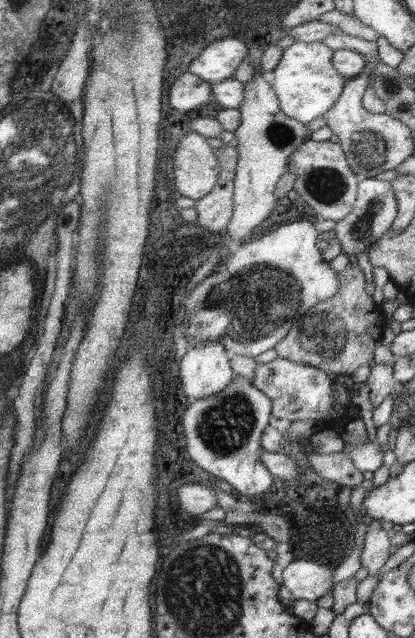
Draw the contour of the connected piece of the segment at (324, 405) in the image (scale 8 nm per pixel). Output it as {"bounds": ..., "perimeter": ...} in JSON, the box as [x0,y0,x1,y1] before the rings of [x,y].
{"bounds":[252,358,361,429],"perimeter":[[[277,358],[271,363],[258,365],[254,370],[252,384],[260,389],[272,401],[273,417],[286,423],[301,420],[315,422],[316,429],[327,427],[345,429],[349,421],[361,418],[355,411],[353,403],[348,405],[345,413],[341,413],[342,405],[336,398],[336,381],[334,373],[326,372],[317,366],[300,364],[285,358]]]}

